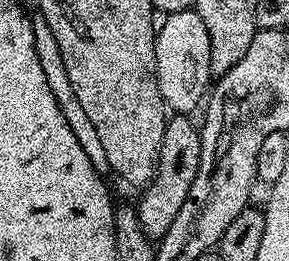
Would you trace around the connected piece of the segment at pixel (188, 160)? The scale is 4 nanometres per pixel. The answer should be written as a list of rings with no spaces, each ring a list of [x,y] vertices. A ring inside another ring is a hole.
[[[169,116],[166,127],[162,131],[162,139],[156,144],[156,155],[146,175],[149,185],[145,187],[144,194],[136,205],[136,214],[142,223],[142,231],[146,231],[146,235],[153,239],[160,239],[166,235],[170,223],[177,218],[182,203],[190,194],[192,176],[197,166],[198,129],[184,117],[187,116]]]

